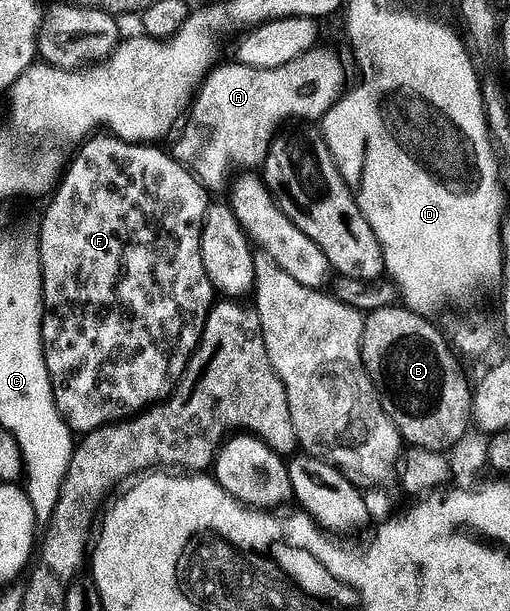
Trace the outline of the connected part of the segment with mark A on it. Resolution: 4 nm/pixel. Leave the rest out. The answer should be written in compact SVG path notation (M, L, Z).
M315 47L309 49L306 53L301 53L298 58L292 63L284 63L284 67L276 67L275 69L253 69L247 65L241 63L233 63L234 65L221 65L217 64L214 68L211 68L210 72L207 73L207 77L202 83L201 88L195 94L193 104L187 112L184 119L180 134L182 137L178 138L173 147L170 147L171 156L174 156L178 162L180 162L186 169L188 169L203 185L206 186L207 190L212 193L224 188L227 188L230 178L228 179L228 173L234 169L242 169L238 171L258 171L261 170L267 161L267 155L270 154L270 143L272 138L283 128L282 125L285 121L302 121L298 123L318 123L325 118L326 114L329 113L330 108L335 105L336 102L344 95L343 90L340 88L334 89L334 68L337 67L338 61L334 58L334 53L330 49L322 49L323 47Z

